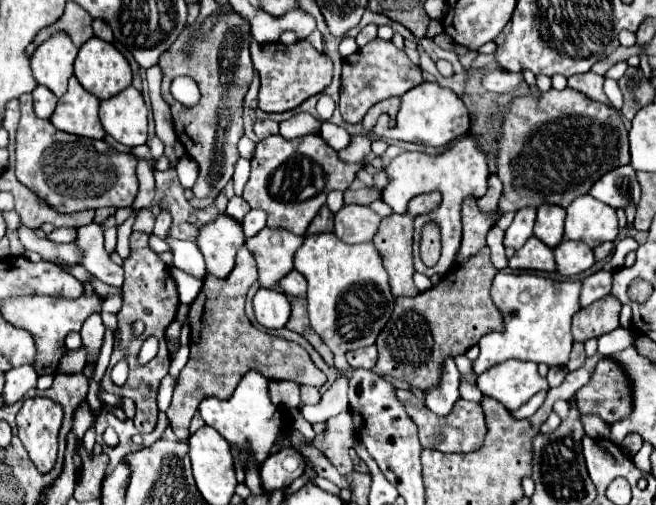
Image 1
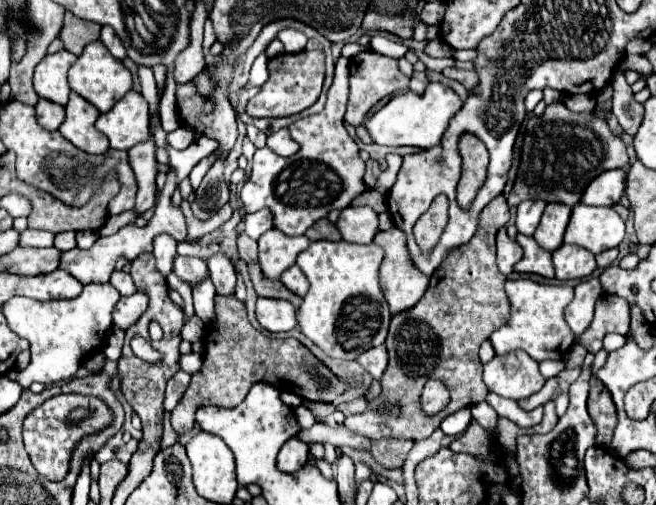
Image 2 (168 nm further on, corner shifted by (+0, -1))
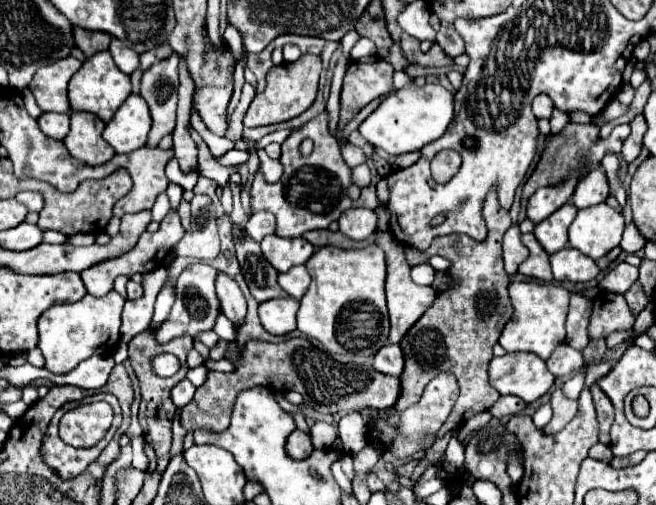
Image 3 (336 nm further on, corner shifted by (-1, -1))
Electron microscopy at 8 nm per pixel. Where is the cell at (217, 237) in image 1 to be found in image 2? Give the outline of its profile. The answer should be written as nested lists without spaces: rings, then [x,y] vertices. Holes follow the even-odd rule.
[[[217,254],[207,260],[207,266],[209,266],[211,282],[215,284],[217,294],[221,294],[221,296],[233,294],[235,284],[237,284],[237,274],[235,274],[235,268],[231,266],[229,258],[225,254]]]

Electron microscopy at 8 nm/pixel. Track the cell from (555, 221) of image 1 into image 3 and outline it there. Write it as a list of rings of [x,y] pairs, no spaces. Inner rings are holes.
[[[566,202],[554,214],[550,214],[542,224],[536,224],[534,236],[548,254],[562,250],[568,244],[568,226],[576,218],[578,208],[572,202]]]

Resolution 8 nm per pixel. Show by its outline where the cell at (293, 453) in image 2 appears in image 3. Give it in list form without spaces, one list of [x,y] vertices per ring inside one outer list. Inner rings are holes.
[[[294,430],[290,436],[288,436],[288,442],[286,442],[286,452],[290,458],[294,460],[306,460],[310,454],[312,454],[314,446],[312,446],[312,440],[308,434],[304,434],[302,430]]]

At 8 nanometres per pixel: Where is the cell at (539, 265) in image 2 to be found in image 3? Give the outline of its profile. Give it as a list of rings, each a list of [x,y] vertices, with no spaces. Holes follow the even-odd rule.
[[[522,234],[522,244],[530,250],[530,256],[518,266],[518,272],[532,276],[532,278],[538,278],[538,280],[544,280],[544,282],[552,282],[552,270],[550,270],[548,254],[538,244],[534,234]]]

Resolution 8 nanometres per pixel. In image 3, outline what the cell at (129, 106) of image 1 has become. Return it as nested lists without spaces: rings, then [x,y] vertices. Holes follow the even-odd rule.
[[[130,94],[126,102],[118,108],[114,118],[104,128],[104,140],[118,152],[126,154],[138,150],[146,144],[150,130],[150,112],[142,96]]]

